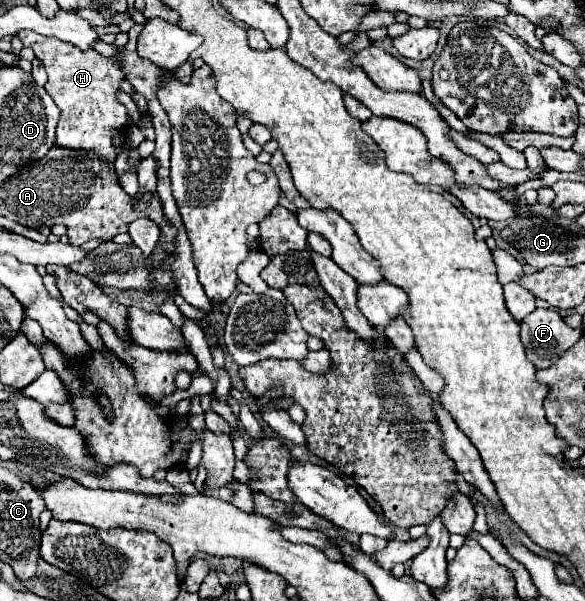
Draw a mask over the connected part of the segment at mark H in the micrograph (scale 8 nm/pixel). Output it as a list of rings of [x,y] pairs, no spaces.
[[[21,31],[17,37],[25,47],[35,51],[35,57],[41,59],[47,71],[49,81],[45,83],[45,91],[53,97],[61,111],[57,123],[57,145],[95,151],[99,157],[115,161],[117,155],[111,145],[111,137],[127,127],[127,109],[115,97],[121,81],[125,81],[123,71],[93,49],[79,51],[79,47],[71,43],[63,43],[55,37],[43,37],[35,31]]]

